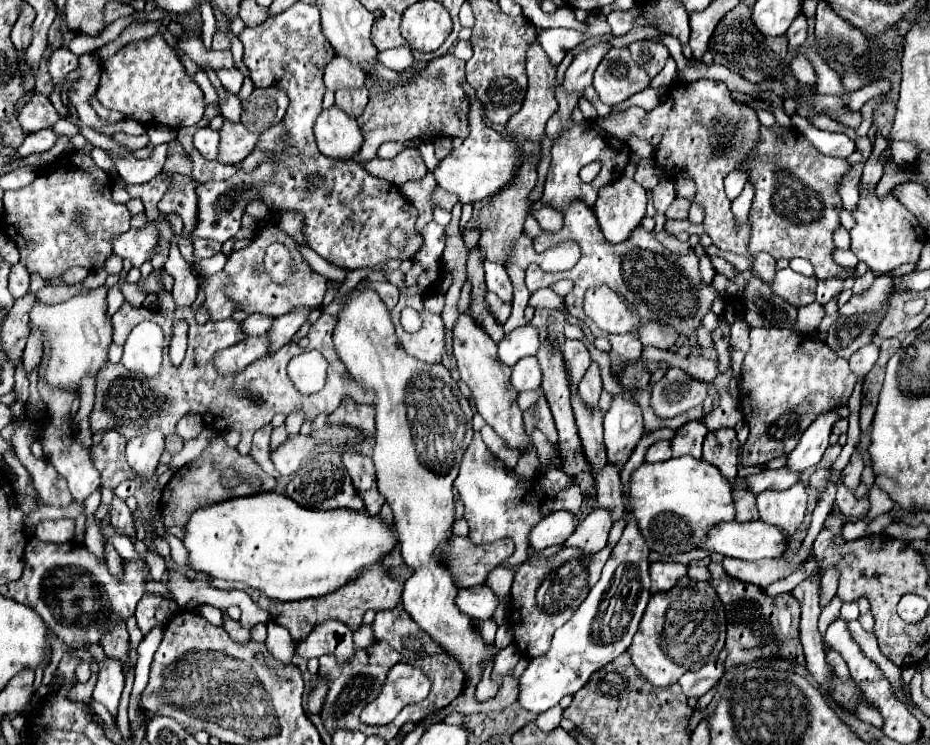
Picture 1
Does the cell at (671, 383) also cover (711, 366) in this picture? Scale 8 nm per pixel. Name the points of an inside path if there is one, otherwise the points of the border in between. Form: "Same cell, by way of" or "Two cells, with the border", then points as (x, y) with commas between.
Two cells, with the border (671, 366), (678, 367), (679, 369), (685, 371), (685, 373), (690, 373), (691, 377), (696, 377), (697, 379), (708, 381), (711, 383)

